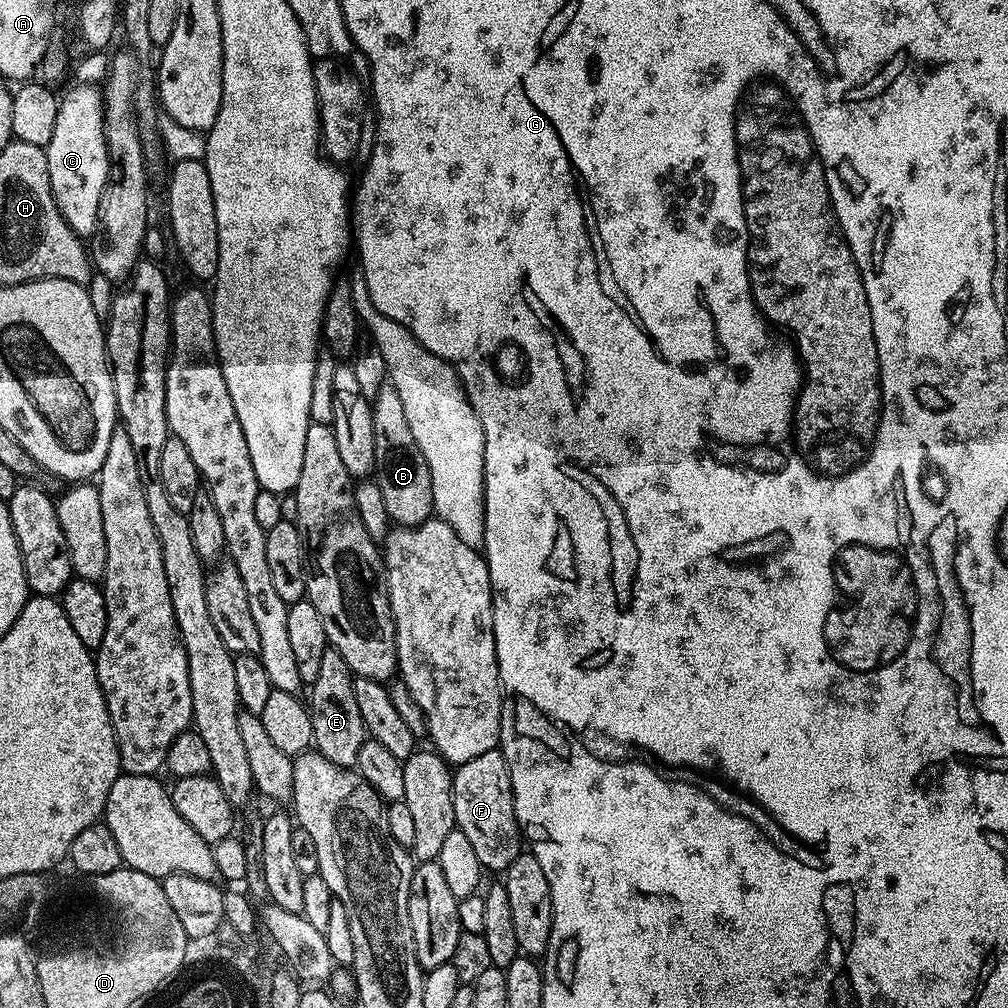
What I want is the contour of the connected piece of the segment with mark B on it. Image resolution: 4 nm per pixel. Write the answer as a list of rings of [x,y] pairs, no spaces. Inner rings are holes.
[[[384,383],[381,386],[372,404],[372,417],[376,455],[374,483],[382,492],[391,523],[401,528],[415,530],[421,524],[433,519],[434,490],[430,482],[430,466],[426,466],[426,458],[422,458],[418,450],[418,442],[414,442],[414,434],[410,434],[406,414],[402,411],[401,399],[398,398],[391,384]]]

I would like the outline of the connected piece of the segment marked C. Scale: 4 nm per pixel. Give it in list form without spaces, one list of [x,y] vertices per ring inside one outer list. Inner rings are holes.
[[[77,83],[77,88],[59,97],[58,122],[54,122],[54,138],[48,147],[50,190],[58,210],[77,236],[97,235],[100,223],[102,190],[108,181],[108,147],[104,133],[104,98],[95,83]]]

